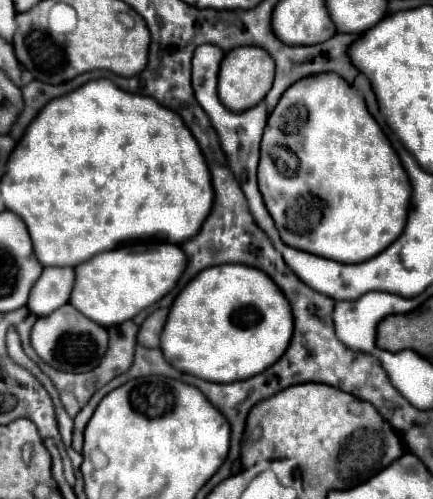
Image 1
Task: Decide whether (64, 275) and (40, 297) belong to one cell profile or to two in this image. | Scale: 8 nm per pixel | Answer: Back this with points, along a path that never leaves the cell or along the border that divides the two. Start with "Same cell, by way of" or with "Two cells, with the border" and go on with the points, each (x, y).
Same cell, by way of (46, 279)

